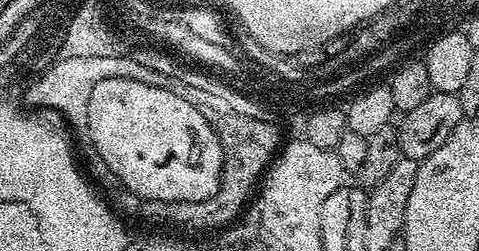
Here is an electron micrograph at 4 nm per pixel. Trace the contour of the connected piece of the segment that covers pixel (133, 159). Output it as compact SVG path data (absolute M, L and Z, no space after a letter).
M130 77L106 78L105 81L98 82L97 86L94 87L93 94L90 95L87 136L93 146L97 148L103 161L110 166L111 170L114 170L114 174L120 179L121 185L124 188L128 187L128 192L133 196L139 196L141 201L154 200L157 205L162 203L202 202L216 195L220 185L220 172L224 169L224 147L220 144L216 131L206 122L206 118L202 118L202 114L198 114L198 110L194 110L191 102L185 102L182 98L178 98L178 94L174 94L171 87L161 86L144 78L132 79Z

